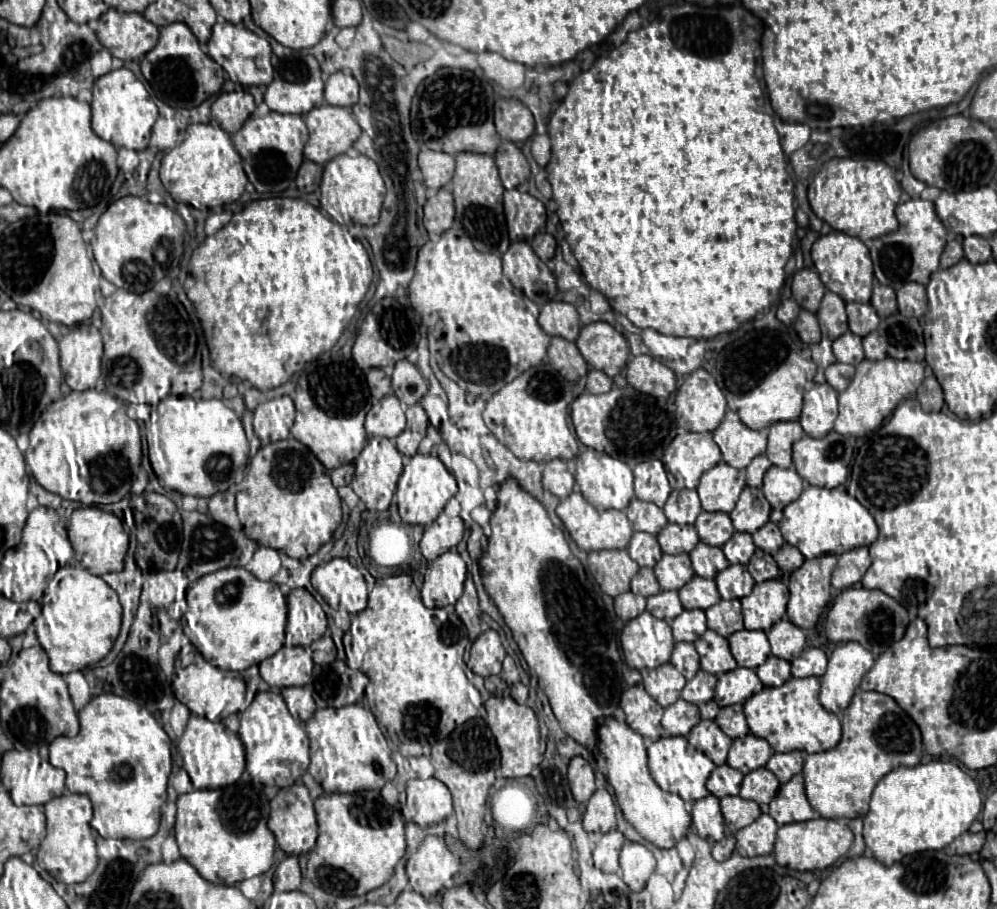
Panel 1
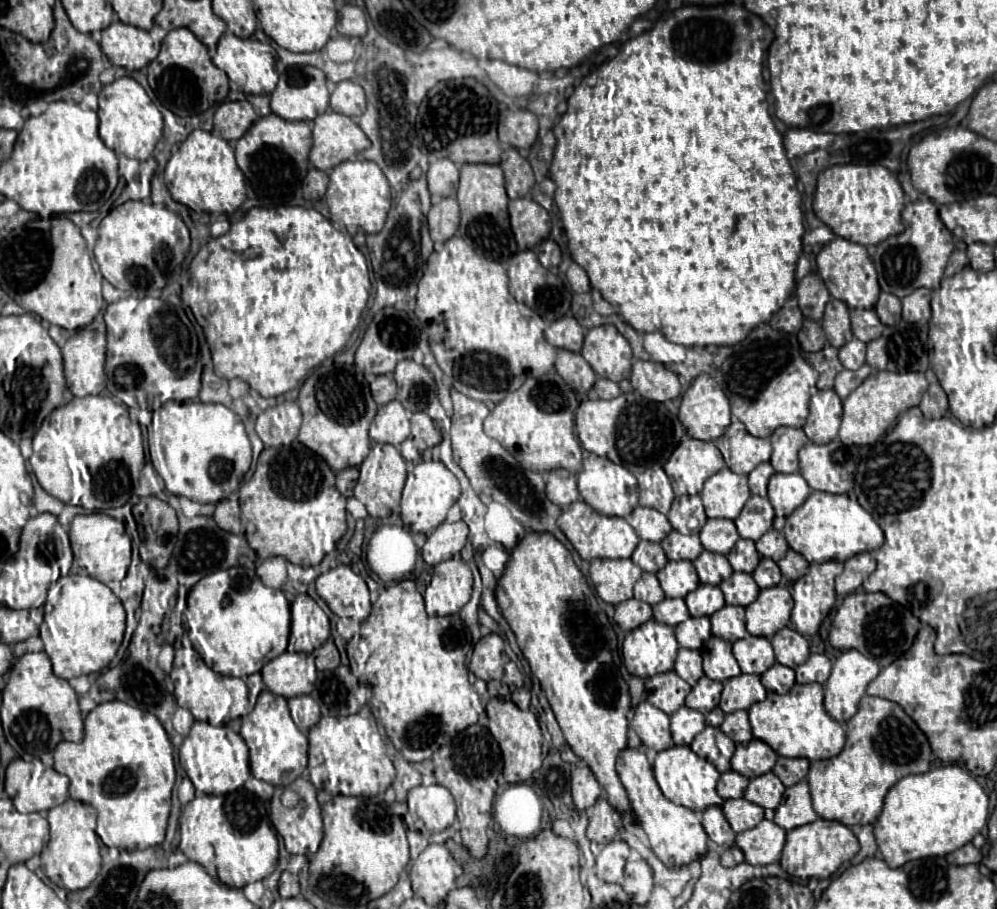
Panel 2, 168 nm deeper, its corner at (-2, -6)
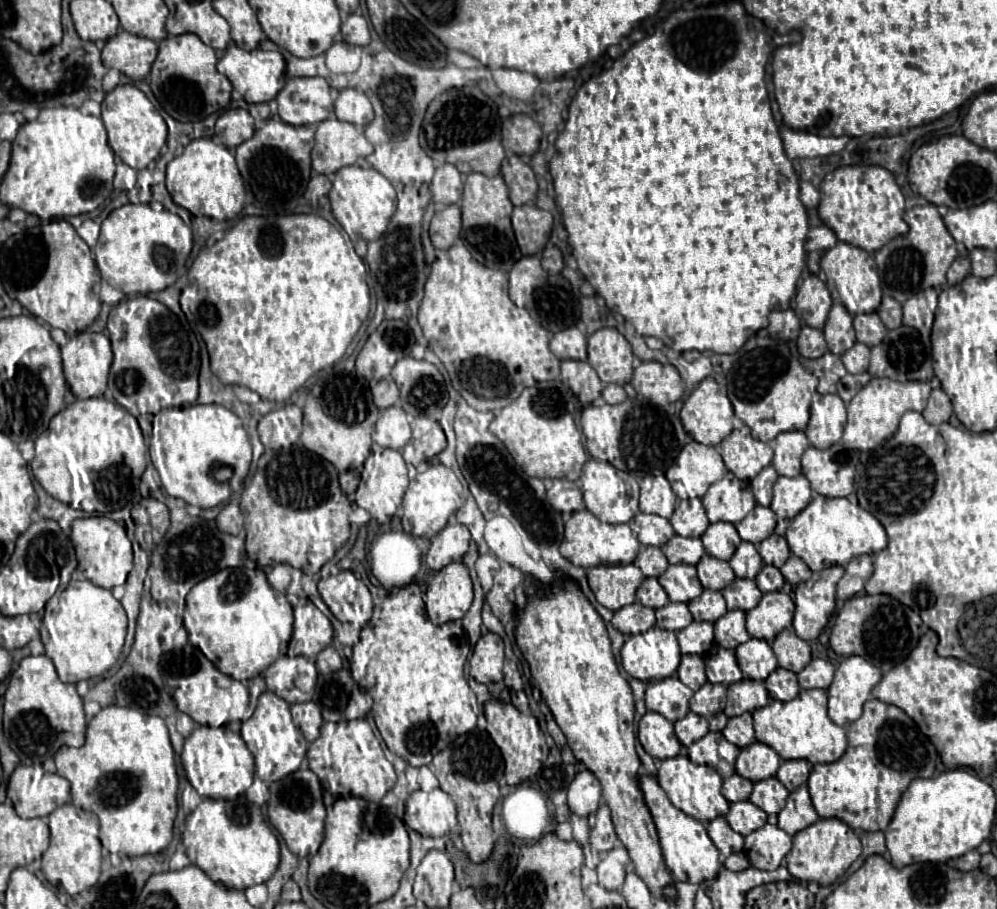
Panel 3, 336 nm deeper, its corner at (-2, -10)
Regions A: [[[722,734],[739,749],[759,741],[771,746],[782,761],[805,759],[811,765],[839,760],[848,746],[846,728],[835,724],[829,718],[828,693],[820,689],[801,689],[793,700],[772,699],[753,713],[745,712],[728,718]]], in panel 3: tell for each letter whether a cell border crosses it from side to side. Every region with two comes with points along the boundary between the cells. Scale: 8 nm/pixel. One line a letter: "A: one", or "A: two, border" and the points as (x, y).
A: two, border (752, 713), (753, 733), (756, 740)

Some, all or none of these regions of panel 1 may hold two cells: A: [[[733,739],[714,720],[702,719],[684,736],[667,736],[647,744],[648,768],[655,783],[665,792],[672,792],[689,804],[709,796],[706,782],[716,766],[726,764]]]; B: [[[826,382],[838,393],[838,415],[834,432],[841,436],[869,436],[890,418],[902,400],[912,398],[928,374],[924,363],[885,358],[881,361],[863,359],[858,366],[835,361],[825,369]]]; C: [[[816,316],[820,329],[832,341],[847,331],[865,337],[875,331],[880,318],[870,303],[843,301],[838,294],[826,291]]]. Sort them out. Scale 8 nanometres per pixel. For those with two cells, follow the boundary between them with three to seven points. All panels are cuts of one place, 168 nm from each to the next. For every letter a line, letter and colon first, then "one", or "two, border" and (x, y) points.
A: two, border (686, 737), (695, 748), (702, 751), (716, 765)
B: two, border (856, 366), (852, 380), (844, 390), (838, 393)
C: two, border (846, 303), (845, 313), (850, 330)

